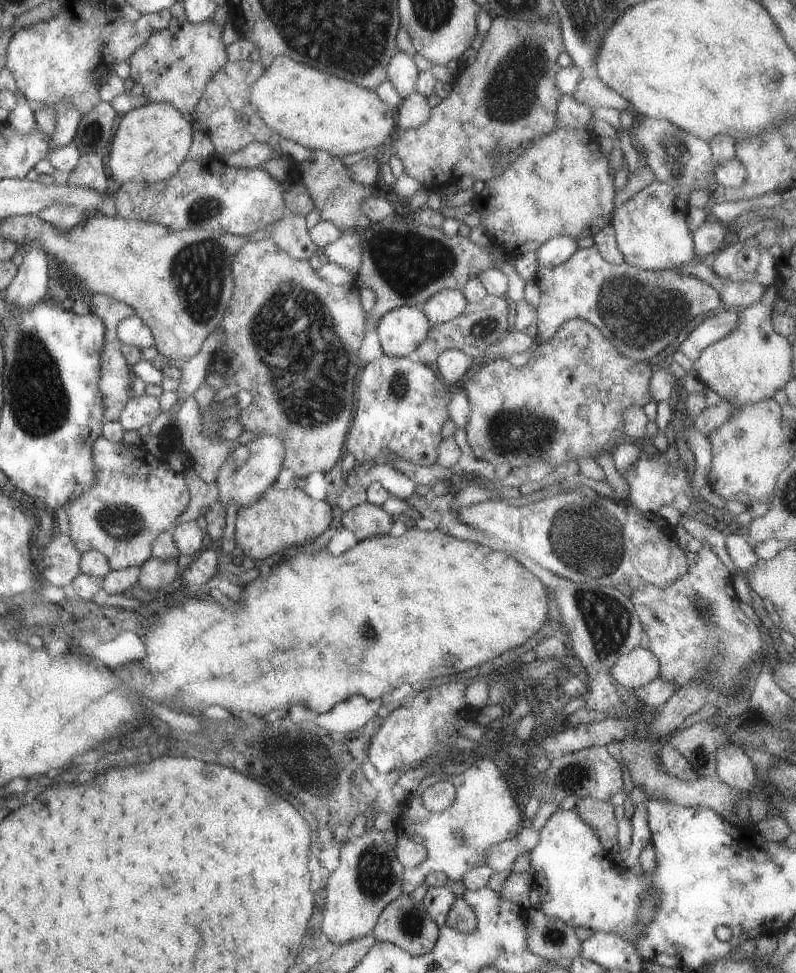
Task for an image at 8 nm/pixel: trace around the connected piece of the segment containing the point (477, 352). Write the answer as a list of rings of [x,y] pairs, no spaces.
[[[485,295],[477,302],[468,303],[459,316],[444,323],[431,324],[425,340],[408,357],[416,363],[433,367],[438,354],[447,349],[459,349],[472,358],[481,356],[485,347],[498,341],[510,329],[507,324],[509,302],[506,296]]]

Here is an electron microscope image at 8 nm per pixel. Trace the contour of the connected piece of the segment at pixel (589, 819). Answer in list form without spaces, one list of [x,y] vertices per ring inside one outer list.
[[[583,797],[576,801],[573,810],[579,818],[594,830],[598,841],[608,854],[617,853],[616,824],[619,810],[609,801]]]

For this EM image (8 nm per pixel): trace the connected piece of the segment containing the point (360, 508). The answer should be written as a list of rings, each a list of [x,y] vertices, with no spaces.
[[[366,500],[341,515],[341,526],[353,533],[358,540],[387,535],[393,518],[387,515],[380,506],[372,505]]]

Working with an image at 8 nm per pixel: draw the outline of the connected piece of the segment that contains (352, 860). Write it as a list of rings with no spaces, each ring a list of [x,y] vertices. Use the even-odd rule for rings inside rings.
[[[370,825],[359,837],[351,837],[343,843],[339,849],[338,866],[329,873],[322,892],[324,908],[319,924],[320,932],[335,946],[369,933],[380,912],[402,894],[400,876],[403,869],[403,865],[396,859],[394,848],[386,843],[384,832],[375,831]]]

